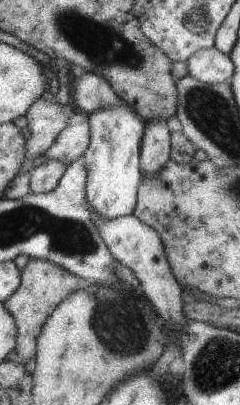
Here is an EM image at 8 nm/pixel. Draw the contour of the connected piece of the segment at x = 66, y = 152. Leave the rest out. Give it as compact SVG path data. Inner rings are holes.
M89 122L67 125L67 128L57 134L57 140L46 150L45 156L57 158L67 165L79 159L87 150L90 143L91 126Z

